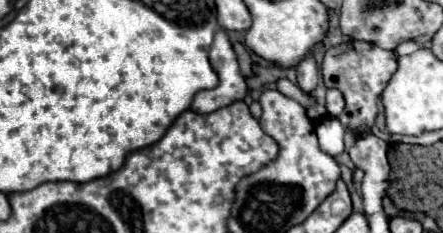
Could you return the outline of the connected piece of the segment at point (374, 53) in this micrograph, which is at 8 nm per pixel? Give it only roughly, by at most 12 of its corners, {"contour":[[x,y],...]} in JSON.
{"contour":[[347,41],[323,59],[323,83],[345,97],[355,137],[375,125],[397,55]]}

